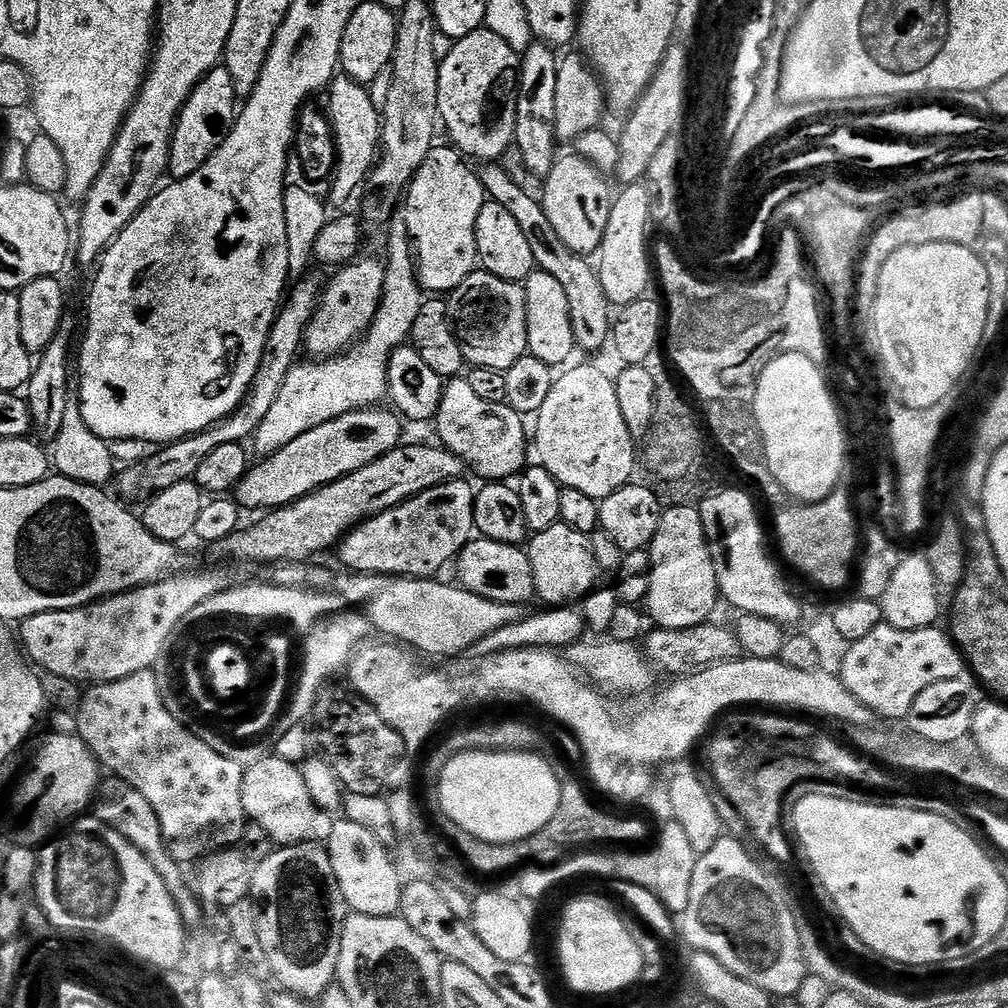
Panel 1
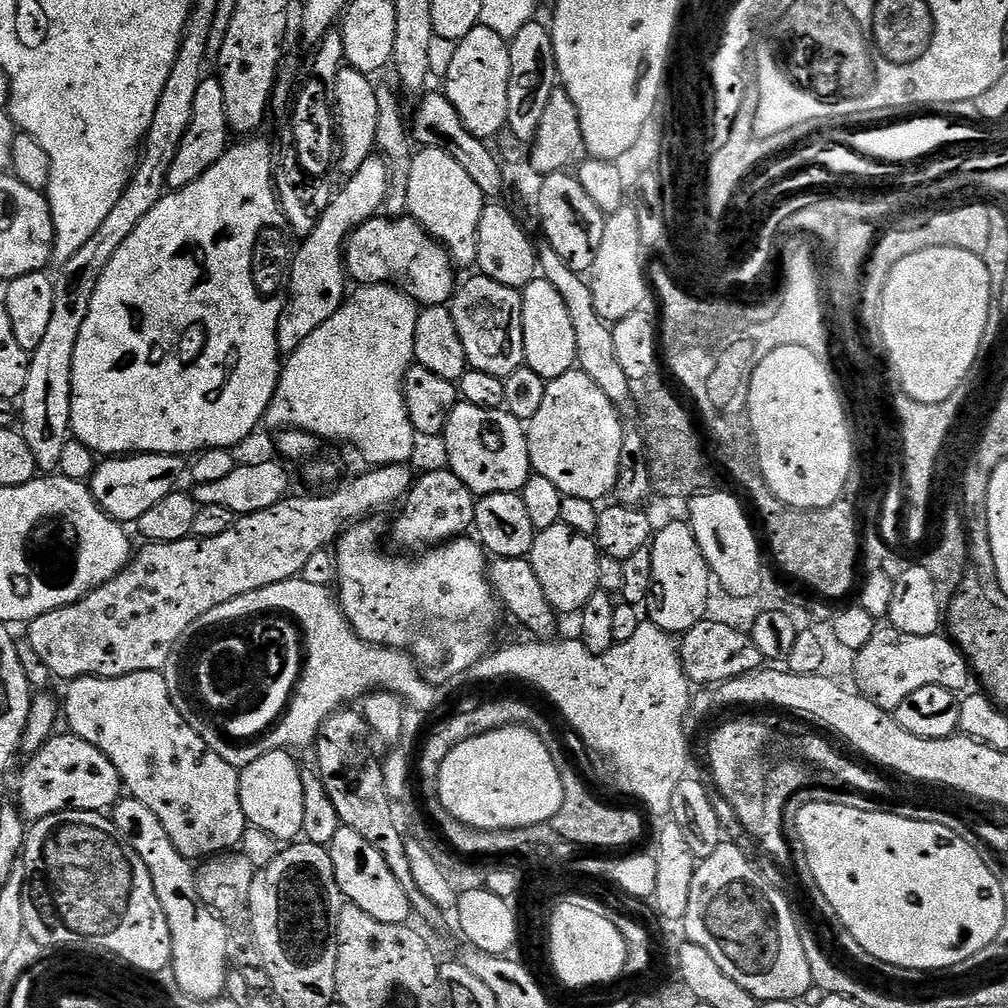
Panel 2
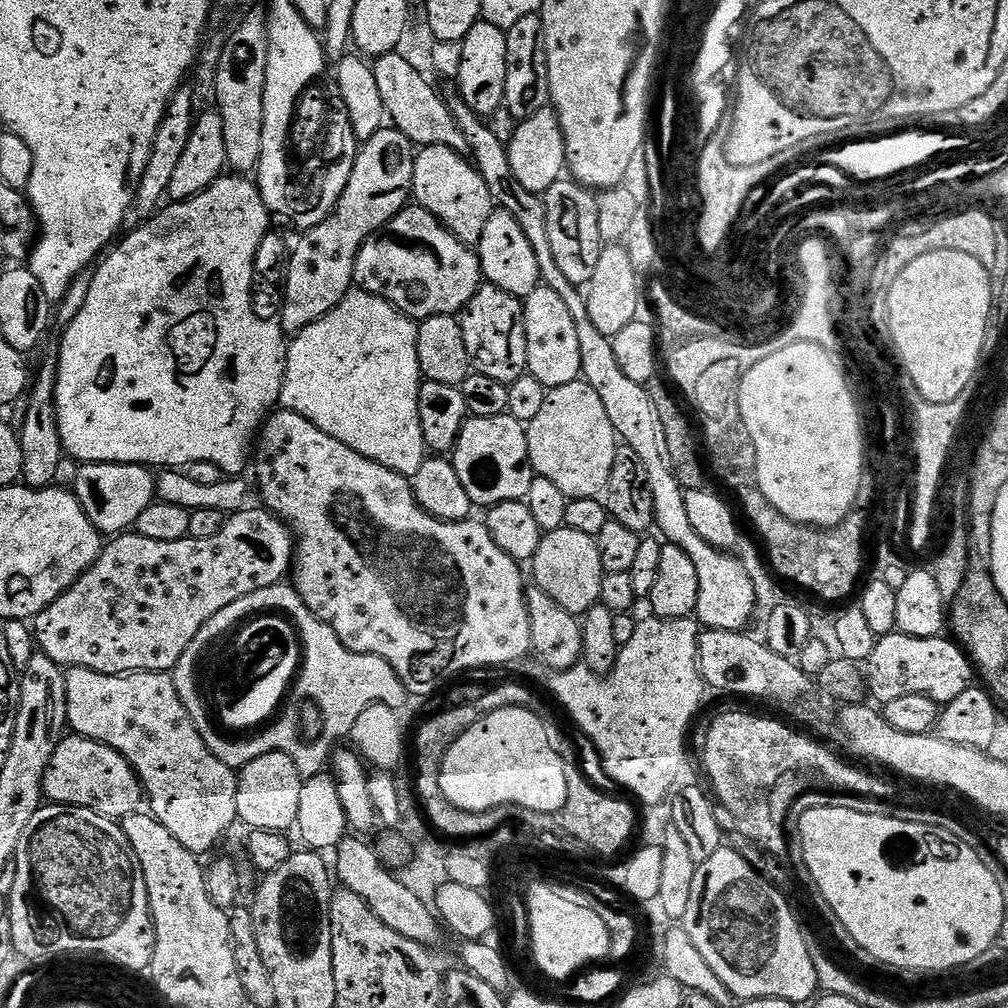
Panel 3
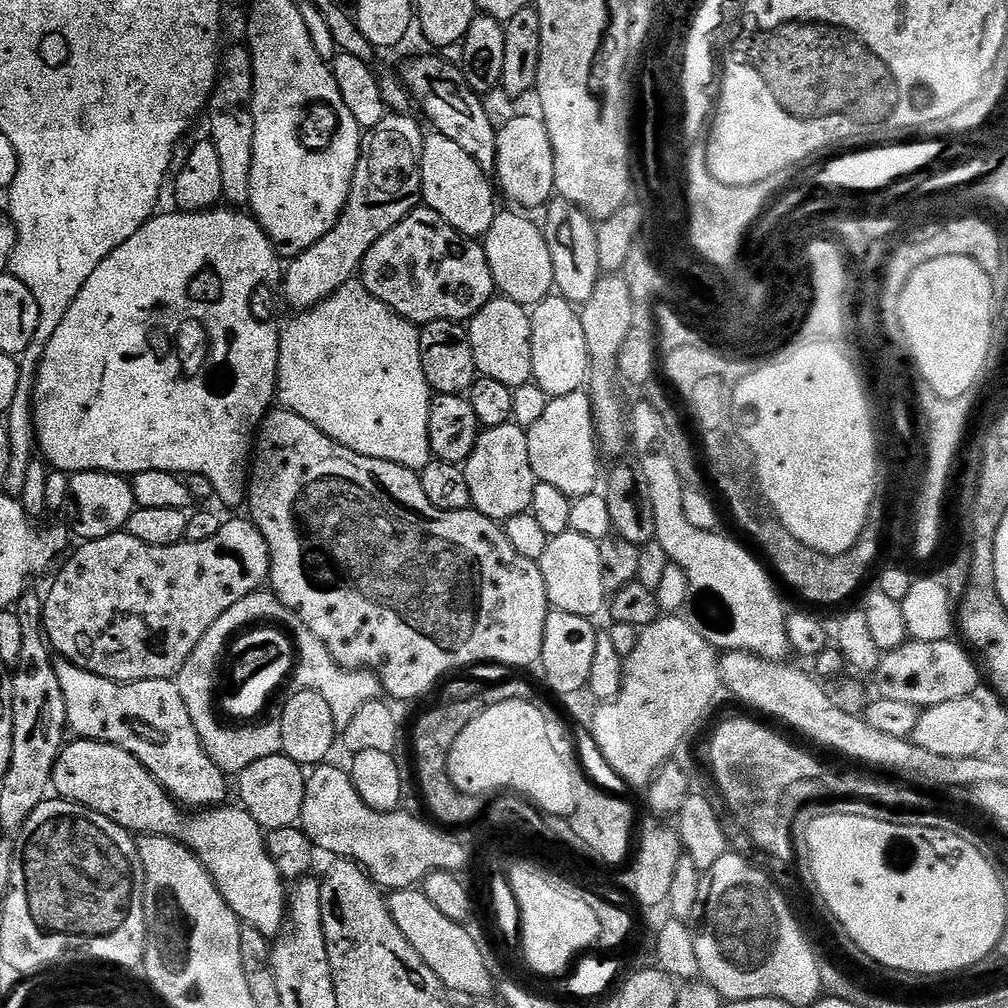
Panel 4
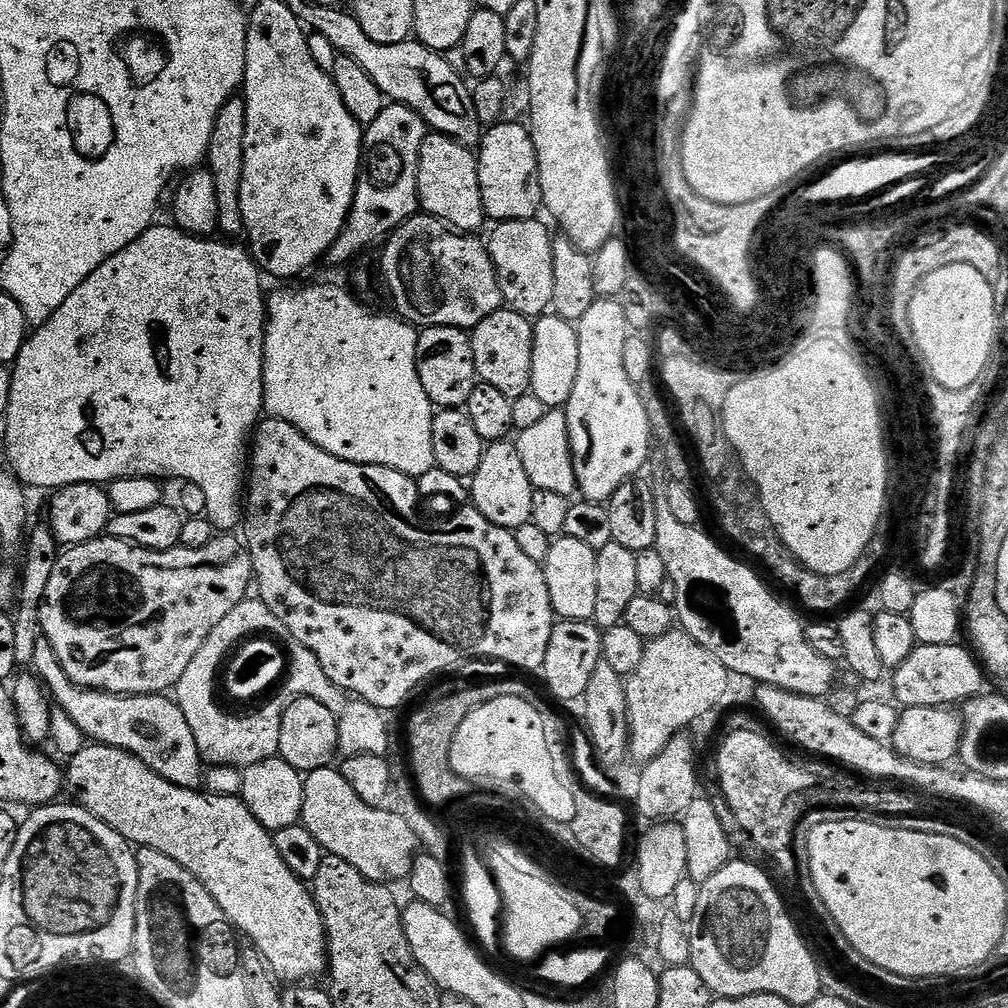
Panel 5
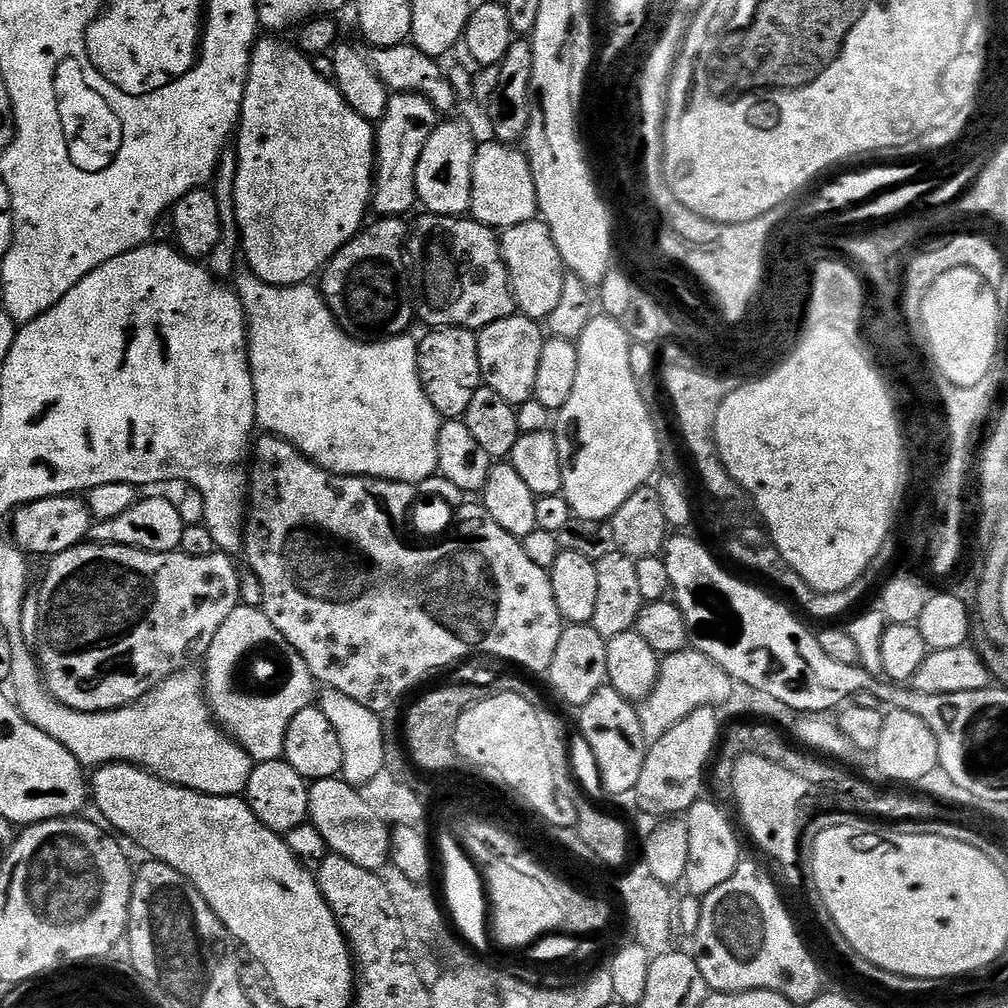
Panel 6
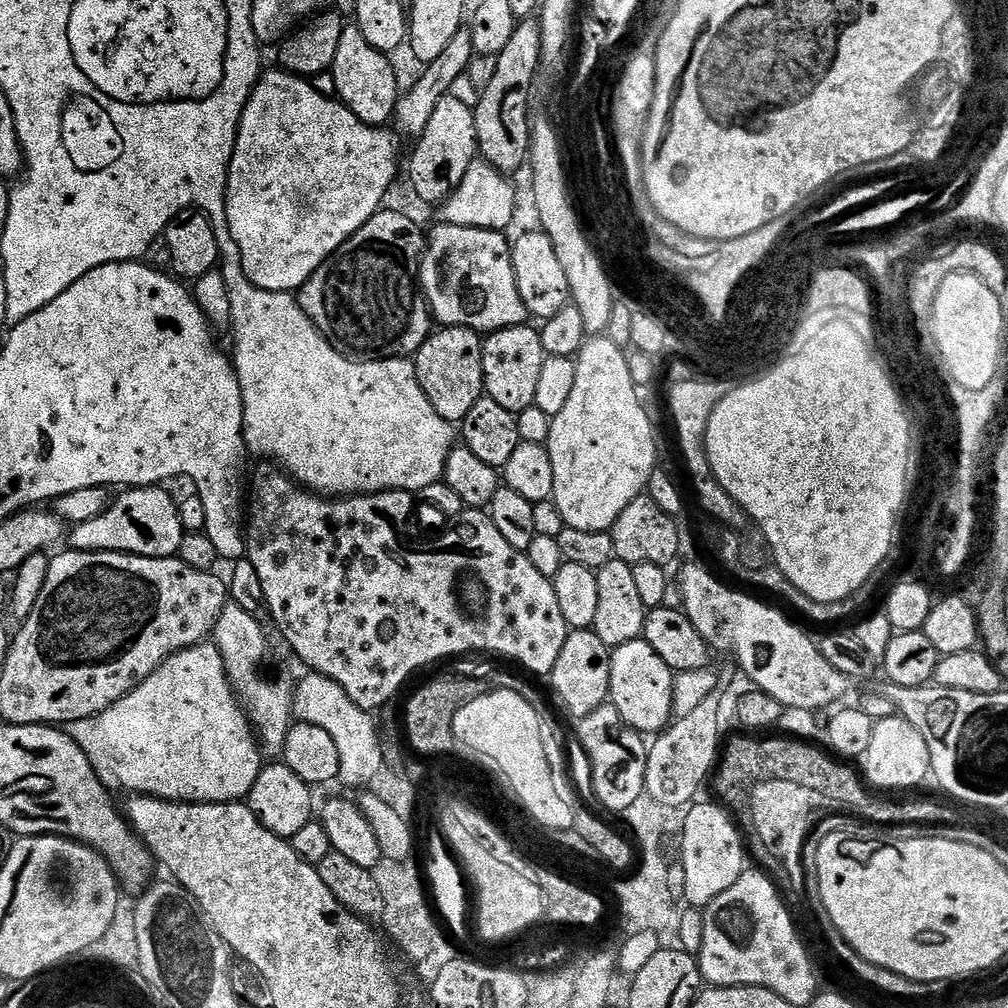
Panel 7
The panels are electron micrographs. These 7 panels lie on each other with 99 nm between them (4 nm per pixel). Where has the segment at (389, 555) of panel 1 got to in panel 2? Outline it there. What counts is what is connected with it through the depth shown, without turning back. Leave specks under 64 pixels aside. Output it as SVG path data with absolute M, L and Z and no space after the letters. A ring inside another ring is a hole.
M451 470L428 472L417 479L399 509L400 517L396 520L396 536L408 550L424 550L429 546L442 544L465 535L464 532L474 525L477 497Z

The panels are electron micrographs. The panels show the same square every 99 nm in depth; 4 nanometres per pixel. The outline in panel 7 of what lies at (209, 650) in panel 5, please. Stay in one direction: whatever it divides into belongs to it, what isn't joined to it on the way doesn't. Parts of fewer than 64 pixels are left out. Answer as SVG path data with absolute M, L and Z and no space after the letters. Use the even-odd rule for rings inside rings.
M229 602L216 623L214 643L221 652L225 674L228 675L239 704L247 712L248 721L258 737L260 748L268 756L272 755L269 757L279 757L286 746L286 734L292 729L294 717L292 698L264 700L264 684L260 684L260 676L256 676L256 664L260 664L260 655L263 655L264 647L270 643L270 637L242 605Z

